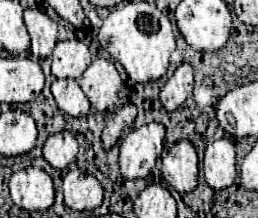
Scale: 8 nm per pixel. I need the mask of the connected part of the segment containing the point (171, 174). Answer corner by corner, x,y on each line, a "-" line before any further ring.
178,141
162,155
162,177
178,193
194,191
198,183
198,157
190,141

